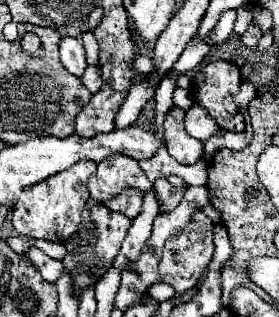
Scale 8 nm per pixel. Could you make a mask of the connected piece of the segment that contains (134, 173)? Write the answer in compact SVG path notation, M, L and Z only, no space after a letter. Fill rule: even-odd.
M113 154L97 164L97 172L89 178L89 196L97 202L117 196L125 188L137 188L141 192L155 192L149 178L139 168L137 160Z

